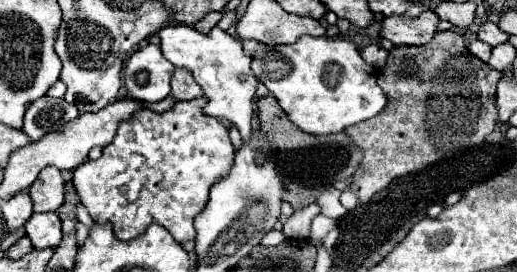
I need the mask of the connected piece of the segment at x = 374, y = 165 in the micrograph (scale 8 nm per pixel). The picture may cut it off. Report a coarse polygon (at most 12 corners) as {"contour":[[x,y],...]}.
{"contour":[[440,31],[392,47],[364,151],[360,203],[398,175],[480,145],[500,71]]}

